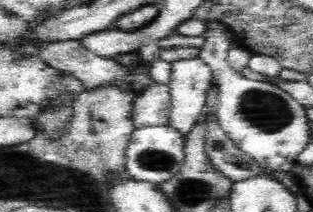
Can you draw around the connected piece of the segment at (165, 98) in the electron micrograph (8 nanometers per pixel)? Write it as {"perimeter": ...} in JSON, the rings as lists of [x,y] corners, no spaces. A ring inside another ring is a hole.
{"perimeter":[[[168,88],[145,89],[135,97],[132,107],[134,126],[170,125],[171,94]]]}

